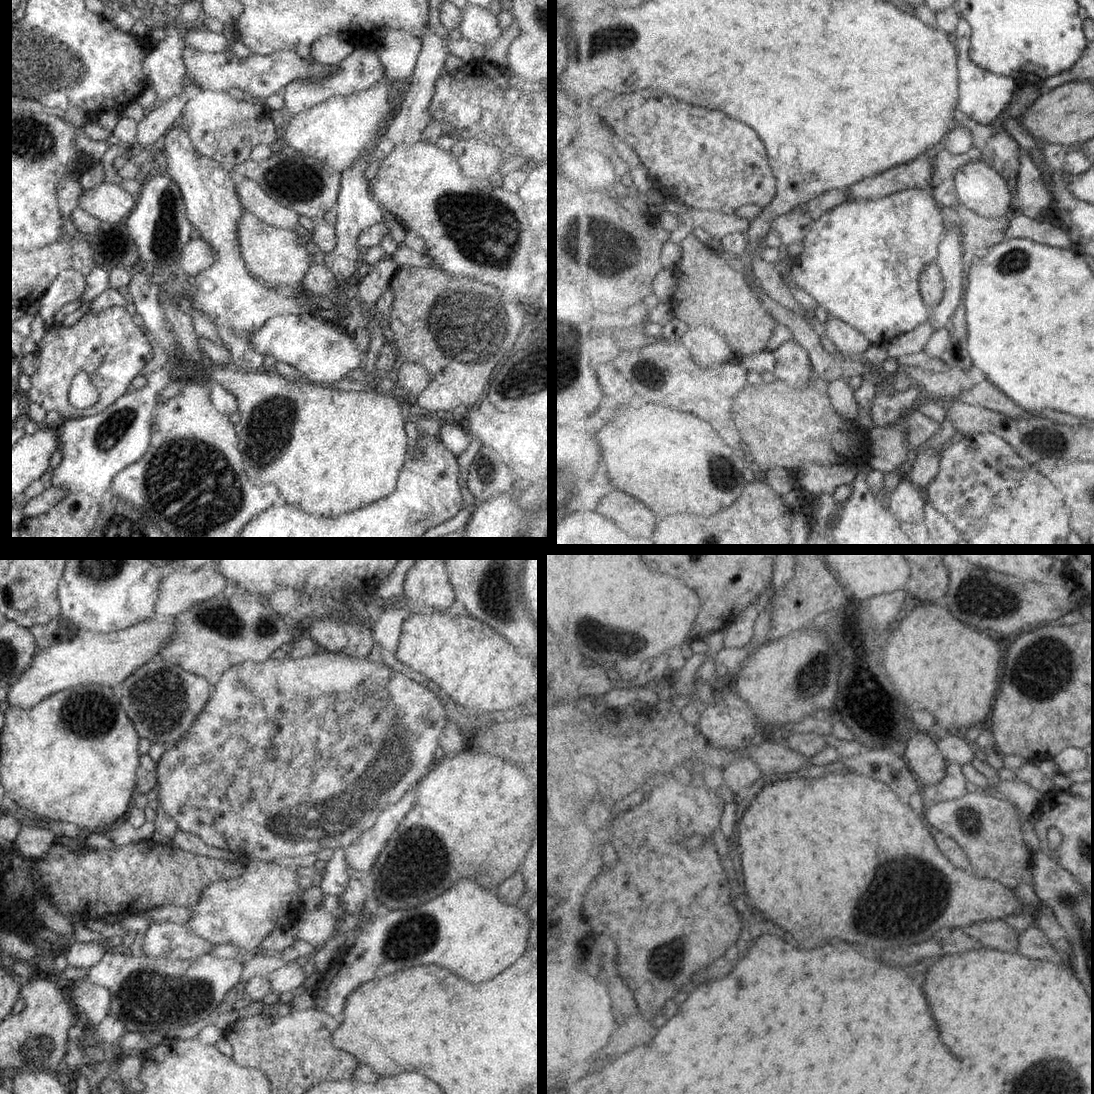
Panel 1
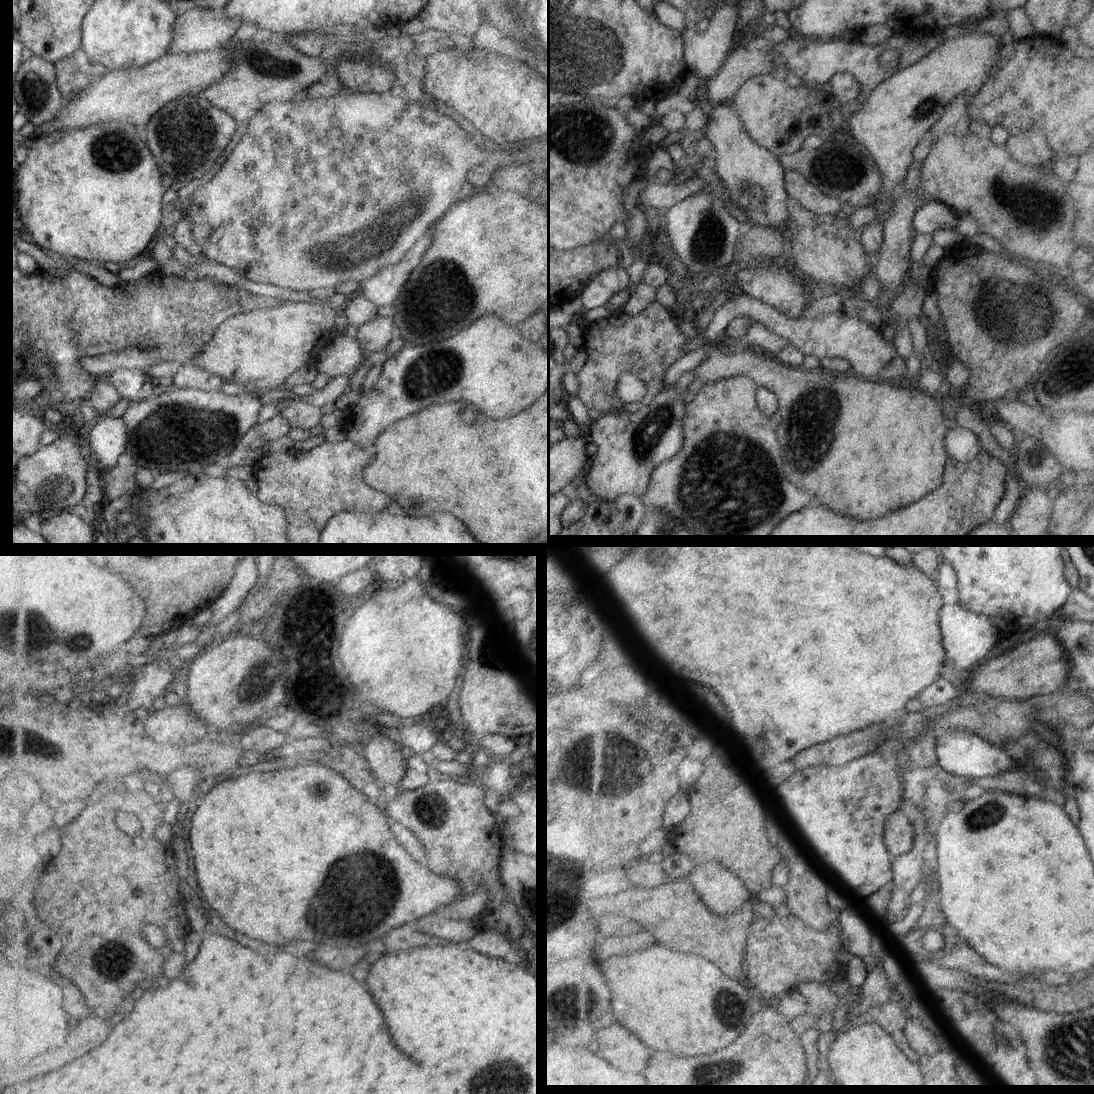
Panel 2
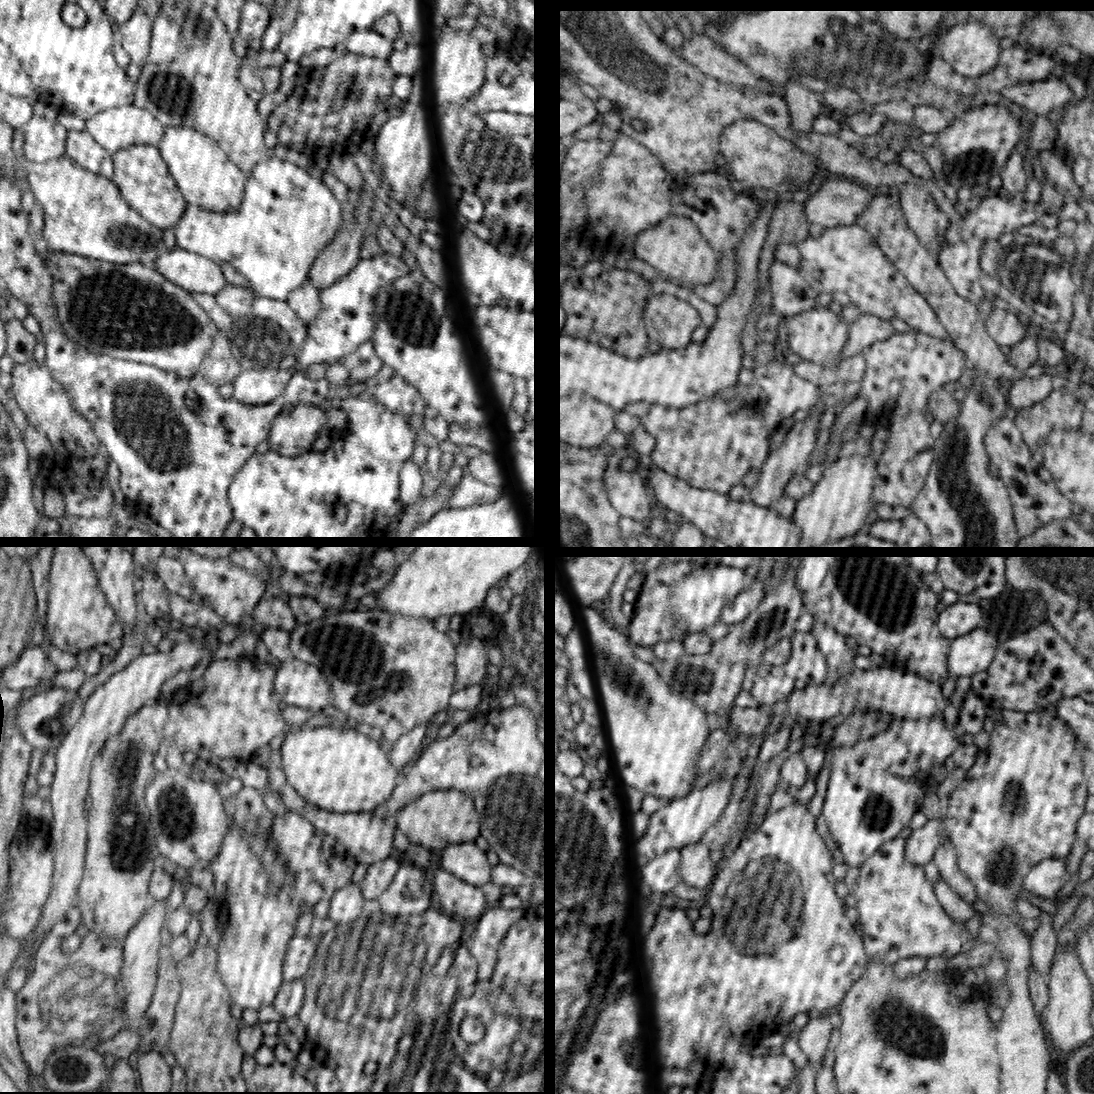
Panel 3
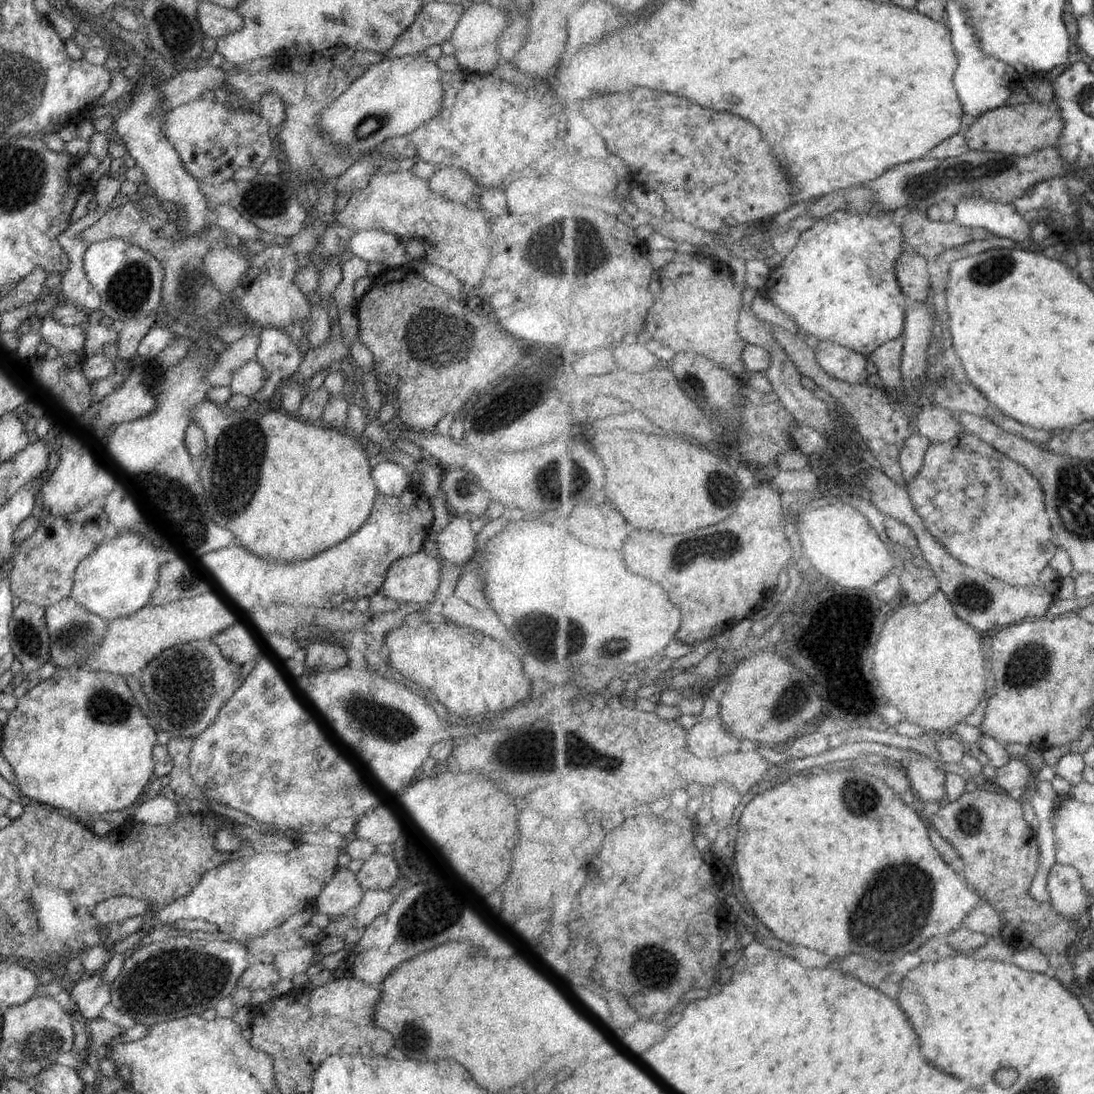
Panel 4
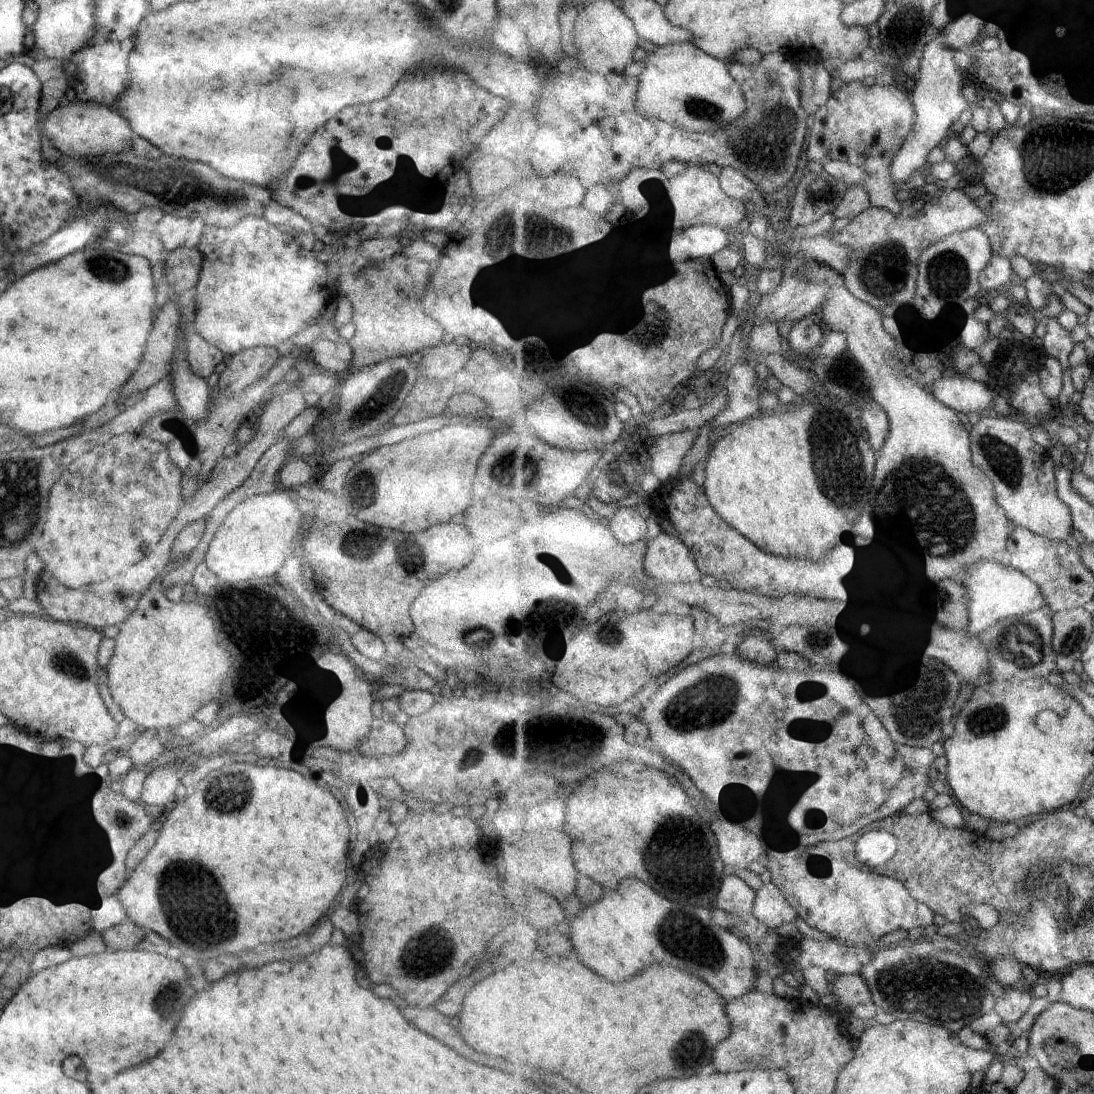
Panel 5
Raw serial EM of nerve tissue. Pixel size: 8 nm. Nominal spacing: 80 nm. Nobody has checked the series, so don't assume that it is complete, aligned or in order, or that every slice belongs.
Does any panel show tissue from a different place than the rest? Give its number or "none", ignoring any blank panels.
3

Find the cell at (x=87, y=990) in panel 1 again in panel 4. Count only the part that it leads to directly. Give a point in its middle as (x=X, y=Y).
(x=90, y=995)

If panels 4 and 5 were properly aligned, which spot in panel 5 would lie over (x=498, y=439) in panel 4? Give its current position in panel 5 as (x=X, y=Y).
(x=583, y=428)

